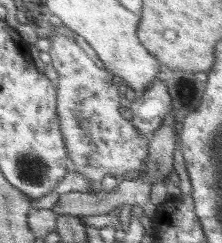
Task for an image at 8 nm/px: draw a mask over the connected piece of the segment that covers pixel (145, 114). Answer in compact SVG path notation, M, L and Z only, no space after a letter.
M155 80L153 87L145 90L143 96L132 99L131 122L141 135L147 137L153 134L167 120L167 112L171 108L167 92L166 84L162 80Z

